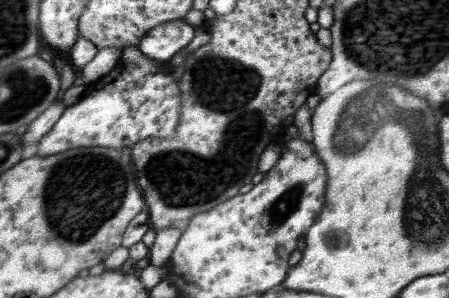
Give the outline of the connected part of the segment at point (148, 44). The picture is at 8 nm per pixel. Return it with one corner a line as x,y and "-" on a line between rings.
183,19
162,23
150,29
150,32
142,37
137,48
150,60
168,62
174,54
192,42
194,29
195,26

